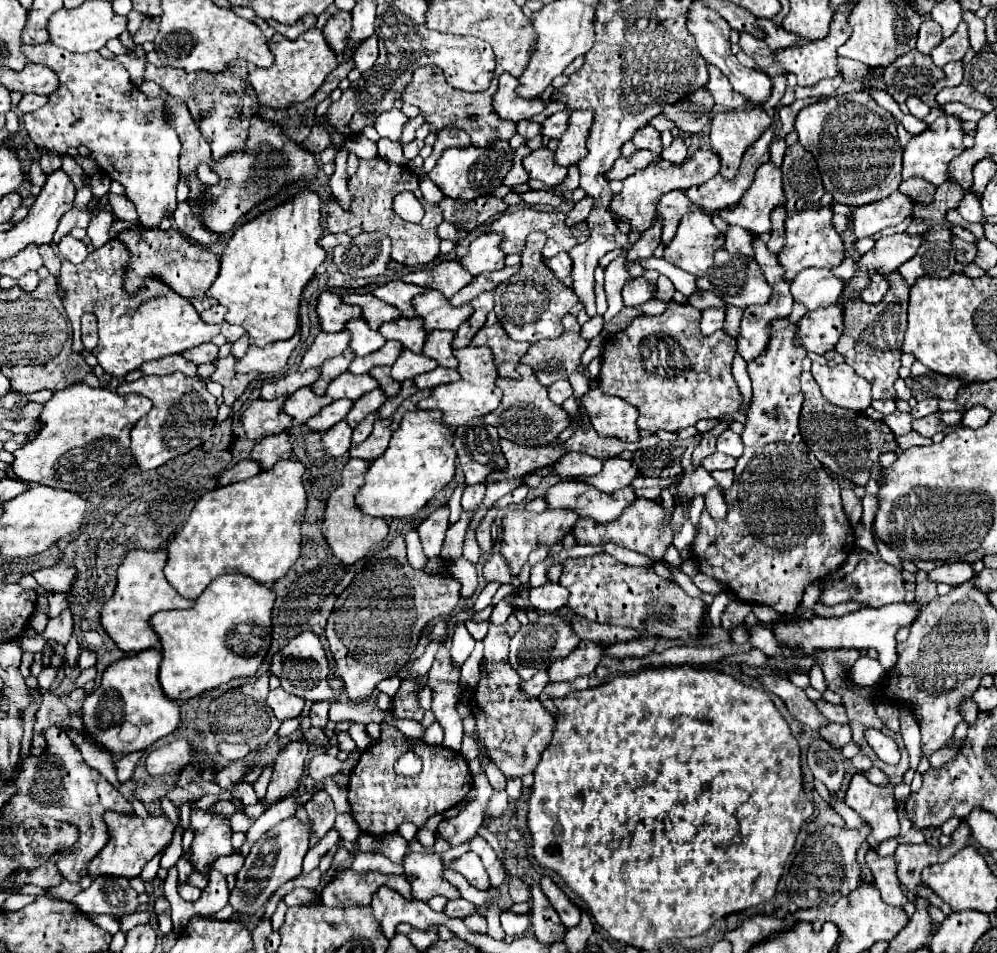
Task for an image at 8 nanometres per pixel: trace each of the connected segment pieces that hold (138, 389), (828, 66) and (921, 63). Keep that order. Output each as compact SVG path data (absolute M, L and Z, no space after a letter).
M183 374L147 376L139 378L137 382L123 382L117 386L115 392L119 396L141 394L153 402L151 412L143 416L131 430L131 454L141 472L155 470L165 462L197 448L195 430L199 432L201 428L213 426L217 418L215 398L207 392L205 382L199 378L185 378Z
M843 4L839 8L839 12L835 12L835 20L831 22L831 32L825 38L779 50L777 52L777 62L779 62L781 70L785 74L793 72L797 76L797 84L799 86L813 86L813 84L817 84L823 78L837 76L841 72L839 66L837 66L837 48L849 38L849 24L847 24L847 16L849 14L851 14L851 4Z
M911 50L899 56L895 64L887 66L883 76L887 80L887 92L897 100L897 104L903 104L909 96L921 98L927 94L935 82L945 78L945 72L933 64L931 56L925 56L919 50Z

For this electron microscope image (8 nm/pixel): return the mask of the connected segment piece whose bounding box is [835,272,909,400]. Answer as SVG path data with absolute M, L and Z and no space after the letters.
M887 276L891 290L879 304L863 304L863 300L855 300L855 304L847 304L847 312L843 318L843 334L835 346L839 354L845 356L845 362L855 368L855 372L867 378L873 386L873 398L895 400L893 382L899 378L897 370L901 366L901 344L907 330L907 304L909 304L909 286L899 280L899 276Z

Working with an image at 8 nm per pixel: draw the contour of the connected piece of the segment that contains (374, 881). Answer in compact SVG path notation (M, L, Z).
M343 872L335 884L327 884L323 888L321 898L323 904L329 908L347 908L347 906L369 906L373 894L381 888L389 886L399 890L407 900L415 900L411 894L411 884L401 878L401 876L383 876L379 872L369 872L369 874L355 874Z

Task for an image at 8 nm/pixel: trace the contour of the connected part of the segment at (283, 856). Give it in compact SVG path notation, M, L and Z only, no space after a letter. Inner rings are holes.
M295 816L279 822L275 828L265 832L253 844L241 872L237 874L237 884L231 890L229 904L237 912L237 916L253 918L255 912L265 906L265 902L275 894L275 890L281 884L295 880L301 874L301 866L303 866L303 858L307 850L309 850L309 828L301 824Z

